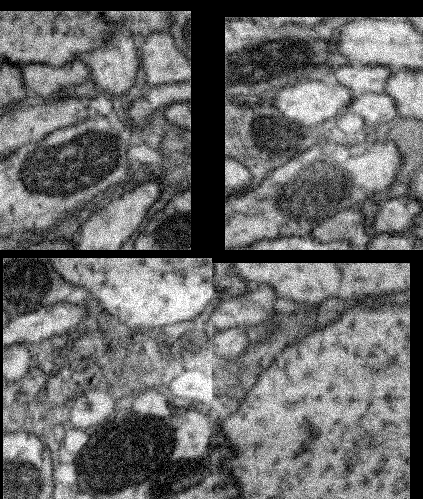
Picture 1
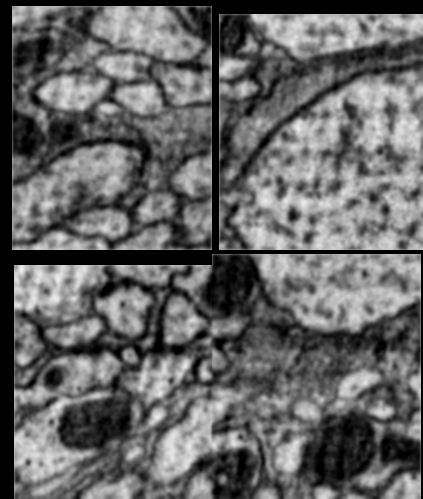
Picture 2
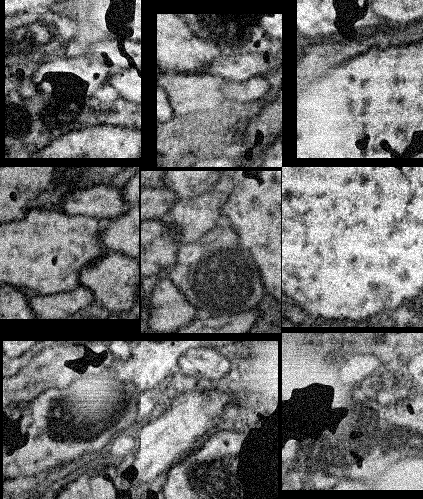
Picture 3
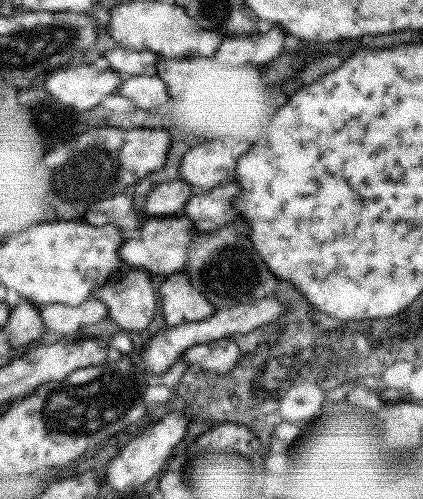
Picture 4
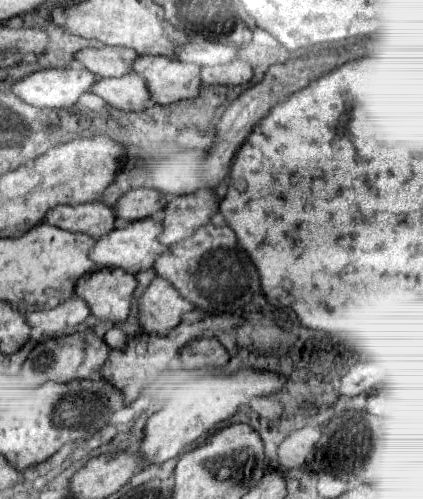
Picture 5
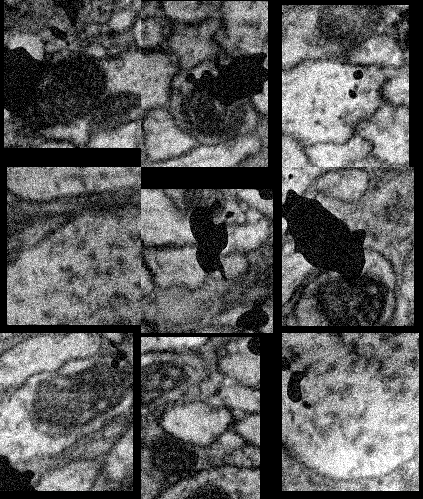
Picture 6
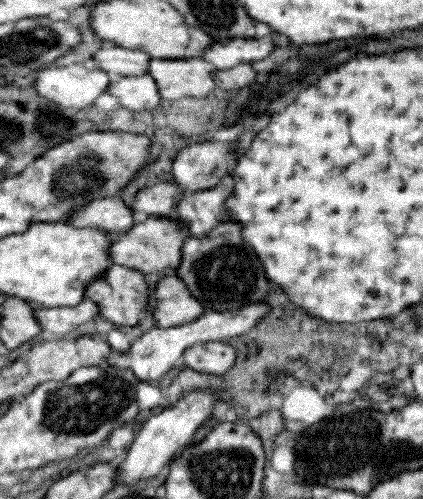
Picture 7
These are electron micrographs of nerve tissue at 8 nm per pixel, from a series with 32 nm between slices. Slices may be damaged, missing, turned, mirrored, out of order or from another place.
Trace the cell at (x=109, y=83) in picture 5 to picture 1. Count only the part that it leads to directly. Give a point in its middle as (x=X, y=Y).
(x=374, y=110)

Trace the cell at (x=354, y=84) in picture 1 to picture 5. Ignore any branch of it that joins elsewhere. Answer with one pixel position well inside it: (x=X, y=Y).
(x=104, y=63)

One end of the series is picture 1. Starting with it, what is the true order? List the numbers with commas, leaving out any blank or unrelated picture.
1, 4, 6, 7, 3, 2, 5

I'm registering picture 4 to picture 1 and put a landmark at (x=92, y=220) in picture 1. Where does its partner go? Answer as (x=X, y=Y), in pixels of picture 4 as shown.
(x=113, y=459)

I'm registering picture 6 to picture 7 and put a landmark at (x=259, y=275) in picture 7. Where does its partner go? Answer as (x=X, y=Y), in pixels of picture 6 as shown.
(x=245, y=110)

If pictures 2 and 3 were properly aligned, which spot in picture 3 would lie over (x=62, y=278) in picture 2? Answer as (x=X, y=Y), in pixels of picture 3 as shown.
(x=45, y=249)

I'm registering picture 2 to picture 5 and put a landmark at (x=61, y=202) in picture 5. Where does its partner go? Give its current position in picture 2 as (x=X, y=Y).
(x=73, y=207)

